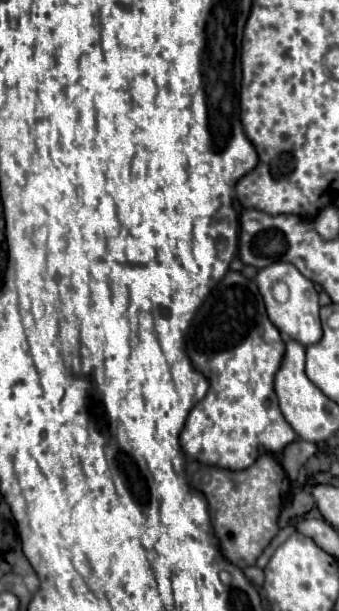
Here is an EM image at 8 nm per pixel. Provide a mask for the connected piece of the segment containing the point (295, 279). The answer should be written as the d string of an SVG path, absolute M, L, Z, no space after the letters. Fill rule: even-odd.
M277 261L277 263L269 265L269 267L263 267L257 273L257 285L259 285L259 291L261 291L263 299L265 299L265 307L267 307L269 319L273 321L273 325L285 337L289 337L289 339L293 339L293 341L297 341L297 343L301 343L305 347L307 345L313 345L313 343L317 343L321 339L318 293L315 290L314 284L307 277L303 277L297 271L297 267L293 267L291 263L281 263L281 261ZM277 281L287 283L287 287L289 287L289 301L287 303L277 303L273 299L273 295L271 295L271 287Z

